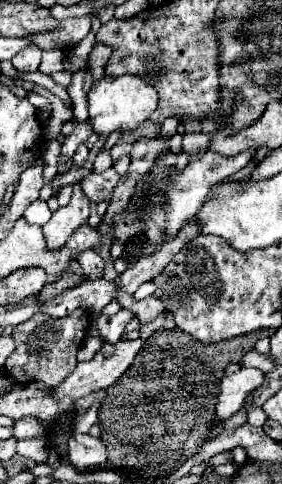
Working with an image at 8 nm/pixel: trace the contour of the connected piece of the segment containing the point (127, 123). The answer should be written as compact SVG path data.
M103 74L103 78L91 86L87 94L87 104L89 104L89 118L93 122L93 130L97 134L107 136L115 130L121 132L133 130L141 122L145 122L151 116L151 112L157 108L157 92L151 84L147 84L143 78L135 74L123 74L123 76Z

